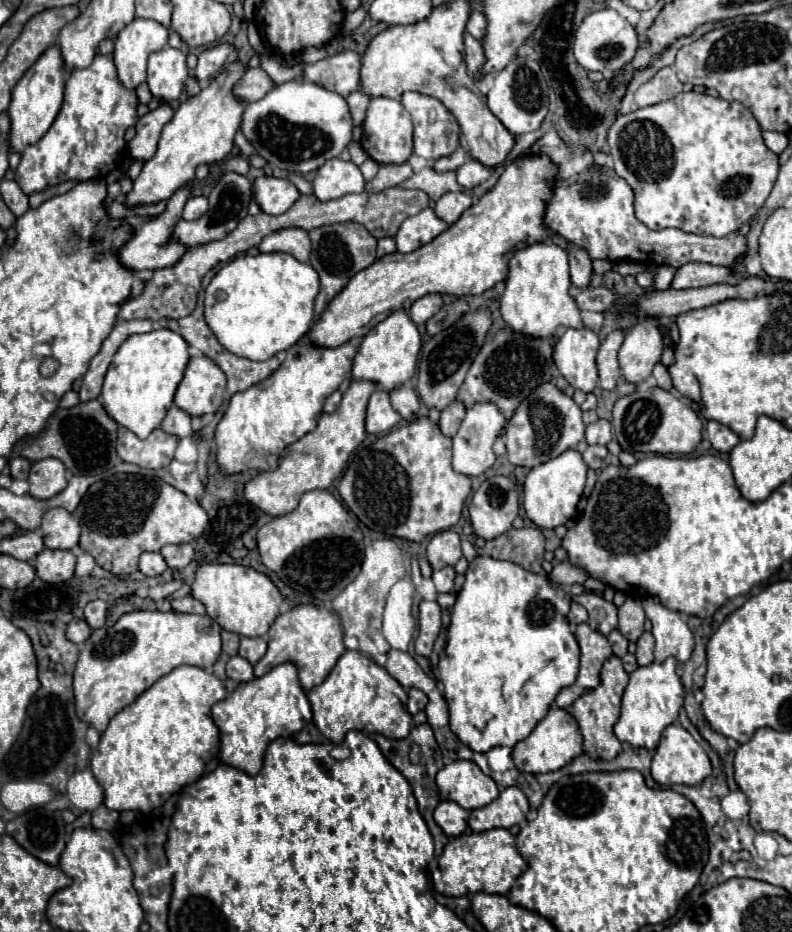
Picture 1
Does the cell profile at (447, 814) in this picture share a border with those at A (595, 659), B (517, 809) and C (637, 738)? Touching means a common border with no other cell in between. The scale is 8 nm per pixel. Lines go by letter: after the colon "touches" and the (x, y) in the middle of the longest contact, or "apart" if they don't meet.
A: apart
B: touches (467, 821)
C: apart

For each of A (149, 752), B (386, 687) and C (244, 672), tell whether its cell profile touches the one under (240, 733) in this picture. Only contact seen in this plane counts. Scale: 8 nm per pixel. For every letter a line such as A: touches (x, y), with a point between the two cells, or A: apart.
A: touches (215, 723)
B: touches (310, 705)
C: touches (246, 681)

